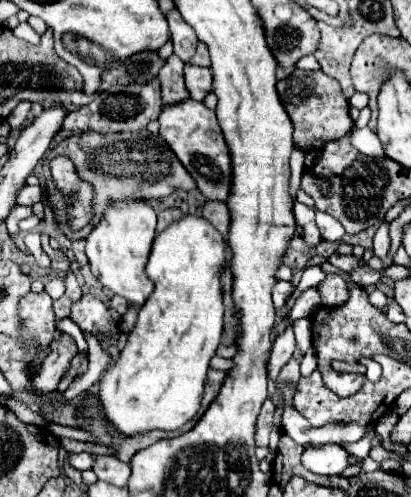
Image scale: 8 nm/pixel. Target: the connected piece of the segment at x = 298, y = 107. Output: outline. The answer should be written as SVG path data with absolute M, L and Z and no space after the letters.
M295 70L285 80L277 82L279 98L293 122L293 140L303 146L307 152L311 150L313 138L323 138L325 142L339 140L347 136L353 128L353 120L349 116L349 102L345 100L341 86L337 80L323 72L307 72L307 70Z

